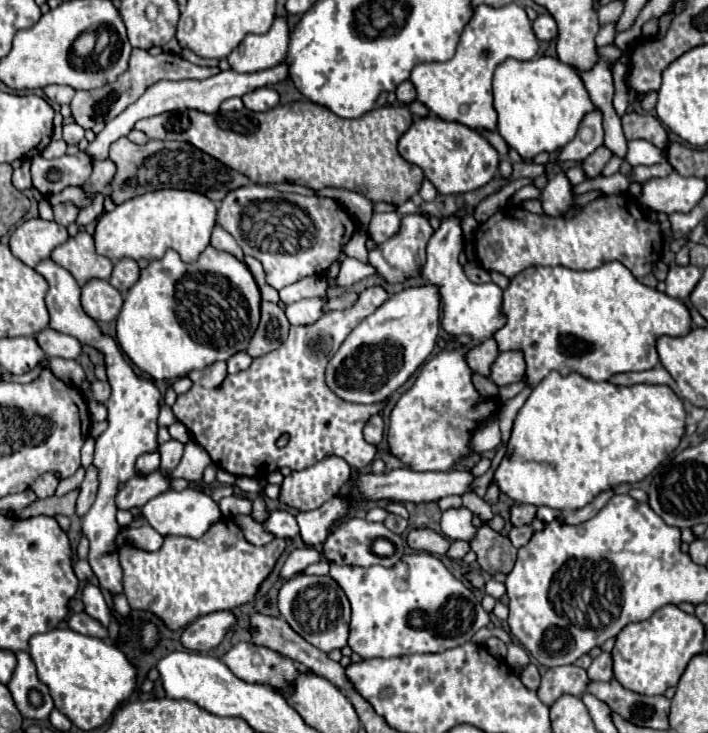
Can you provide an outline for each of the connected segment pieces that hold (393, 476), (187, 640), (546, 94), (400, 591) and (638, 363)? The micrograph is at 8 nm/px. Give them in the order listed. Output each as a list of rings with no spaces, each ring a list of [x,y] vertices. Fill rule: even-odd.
[[[401,467],[401,469],[395,469],[391,473],[381,473],[381,475],[363,475],[363,473],[353,473],[353,477],[357,479],[359,483],[359,489],[361,489],[361,495],[365,499],[387,499],[387,501],[413,501],[413,503],[423,503],[423,501],[437,501],[445,495],[463,495],[467,491],[471,491],[473,487],[473,481],[475,481],[475,475],[471,471],[459,471],[459,469],[453,469],[453,471],[425,471],[425,473],[419,473],[419,471],[413,471],[409,467]]]
[[[215,611],[215,613],[203,615],[185,627],[181,643],[189,651],[211,651],[223,641],[227,631],[235,623],[237,623],[237,617],[231,611]]]
[[[537,57],[531,61],[517,61],[517,59],[507,59],[495,69],[493,77],[493,93],[495,93],[495,109],[499,115],[497,123],[497,133],[507,141],[511,149],[515,149],[523,159],[533,159],[541,151],[555,151],[567,145],[581,123],[581,119],[593,109],[593,101],[589,97],[589,91],[585,91],[585,85],[579,77],[579,73],[561,63],[555,57]]]
[[[431,553],[403,555],[393,567],[329,565],[329,575],[345,591],[353,611],[347,643],[363,659],[441,653],[471,641],[473,633],[489,623],[489,613],[475,595]]]
[[[619,261],[605,263],[599,269],[591,271],[573,271],[567,267],[529,267],[519,275],[515,275],[509,281],[509,287],[503,291],[503,317],[505,325],[495,331],[493,339],[497,341],[499,351],[521,351],[527,365],[525,369],[527,387],[499,409],[503,441],[507,441],[513,419],[521,409],[523,401],[537,387],[537,383],[543,377],[547,377],[549,371],[559,371],[561,375],[577,371],[593,381],[607,381],[615,373],[653,369],[659,361],[655,349],[657,337],[659,335],[679,337],[691,331],[691,317],[683,301],[639,283],[633,277],[633,273]]]

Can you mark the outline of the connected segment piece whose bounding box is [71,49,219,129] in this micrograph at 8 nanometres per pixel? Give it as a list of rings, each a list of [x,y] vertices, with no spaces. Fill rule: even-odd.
[[[133,49],[131,59],[129,59],[129,69],[117,77],[115,83],[105,85],[101,89],[93,91],[77,91],[73,101],[71,101],[71,113],[73,119],[83,127],[83,129],[93,129],[101,121],[109,121],[123,113],[131,103],[135,103],[147,87],[161,79],[171,79],[171,81],[181,81],[181,79],[207,79],[209,75],[215,75],[219,69],[217,67],[199,67],[189,63],[187,59],[173,55],[173,53],[159,53],[159,55],[149,55],[143,49]]]

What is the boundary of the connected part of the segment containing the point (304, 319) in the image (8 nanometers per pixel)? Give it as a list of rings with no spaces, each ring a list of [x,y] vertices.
[[[301,299],[297,303],[287,305],[285,315],[291,325],[311,325],[323,315],[323,299]]]

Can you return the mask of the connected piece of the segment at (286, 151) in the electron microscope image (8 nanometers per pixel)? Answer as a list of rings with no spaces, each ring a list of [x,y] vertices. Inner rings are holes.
[[[301,101],[299,105],[277,105],[265,113],[249,109],[229,111],[227,115],[207,115],[195,109],[161,113],[137,121],[135,129],[143,131],[149,139],[185,141],[261,185],[289,181],[309,189],[343,187],[357,191],[371,201],[399,205],[411,199],[423,181],[423,171],[397,153],[397,141],[409,129],[411,121],[411,111],[403,105],[385,105],[371,109],[357,119],[341,119],[327,107]]]

